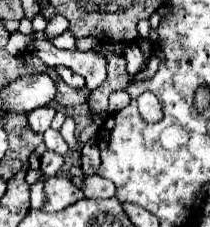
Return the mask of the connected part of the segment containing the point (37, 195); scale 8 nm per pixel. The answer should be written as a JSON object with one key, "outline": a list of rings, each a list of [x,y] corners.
{"outline":[[[44,176],[36,184],[32,184],[32,210],[42,210],[46,204],[46,194],[44,194]]]}

